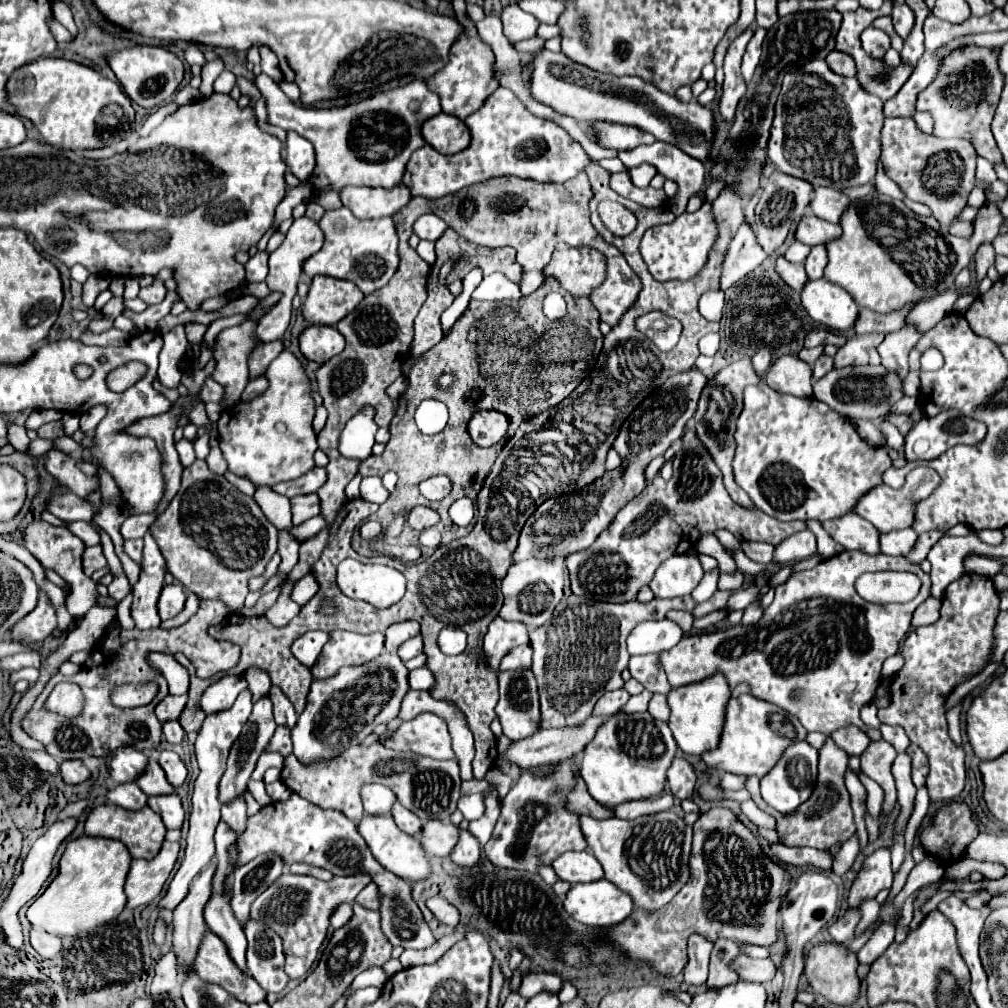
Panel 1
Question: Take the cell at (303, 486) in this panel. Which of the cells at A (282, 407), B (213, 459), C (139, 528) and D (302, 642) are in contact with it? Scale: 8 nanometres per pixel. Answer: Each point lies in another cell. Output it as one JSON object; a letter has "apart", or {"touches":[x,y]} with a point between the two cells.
{"A":{"touches":[294,478]},"B":"apart","C":"apart","D":"apart"}

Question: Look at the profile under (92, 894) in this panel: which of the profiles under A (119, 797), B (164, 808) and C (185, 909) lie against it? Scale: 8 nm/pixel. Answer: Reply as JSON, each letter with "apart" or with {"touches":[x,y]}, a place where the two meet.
{"A":"apart","B":"apart","C":"apart"}

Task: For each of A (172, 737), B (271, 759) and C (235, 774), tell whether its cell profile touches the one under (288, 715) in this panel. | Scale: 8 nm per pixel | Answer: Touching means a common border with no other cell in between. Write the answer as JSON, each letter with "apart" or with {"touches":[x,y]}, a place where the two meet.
{"A":"apart","B":"apart","C":{"touches":[272,710]}}

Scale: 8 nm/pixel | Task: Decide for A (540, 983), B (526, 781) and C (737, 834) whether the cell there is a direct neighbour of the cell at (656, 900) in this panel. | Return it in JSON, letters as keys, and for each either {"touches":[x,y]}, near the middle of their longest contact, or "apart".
{"A":"apart","B":{"touches":[583,833]},"C":{"touches":[681,887]}}

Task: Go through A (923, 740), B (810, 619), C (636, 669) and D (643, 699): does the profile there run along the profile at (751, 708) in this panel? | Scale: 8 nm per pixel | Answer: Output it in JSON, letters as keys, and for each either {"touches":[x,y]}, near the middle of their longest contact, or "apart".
{"A":"apart","B":{"touches":[782,709]},"C":"apart","D":"apart"}

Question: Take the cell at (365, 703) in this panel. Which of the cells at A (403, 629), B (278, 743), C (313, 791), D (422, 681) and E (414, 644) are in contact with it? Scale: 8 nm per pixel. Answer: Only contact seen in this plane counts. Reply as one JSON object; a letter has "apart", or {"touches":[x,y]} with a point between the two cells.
{"A":{"touches":[390,652]},"B":{"touches":[291,740]},"C":{"touches":[323,758]},"D":{"touches":[408,680]},"E":{"touches":[400,658]}}

